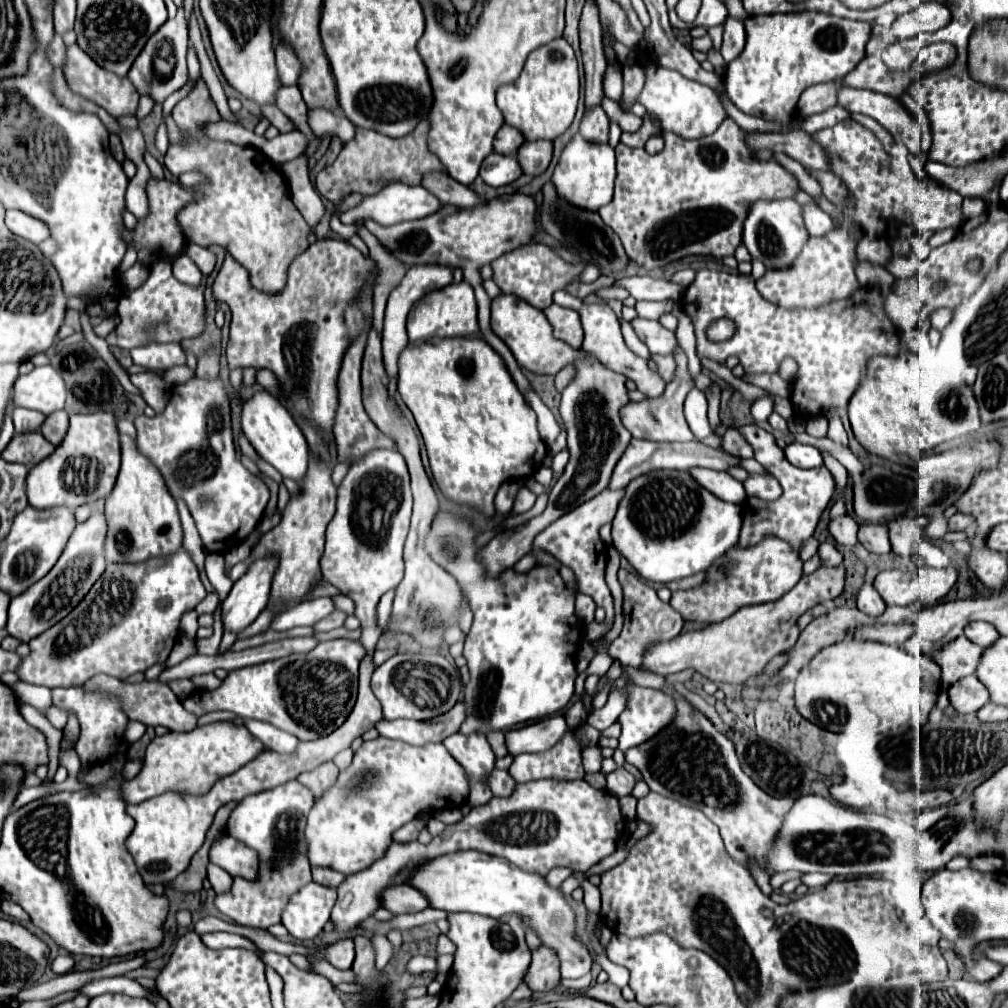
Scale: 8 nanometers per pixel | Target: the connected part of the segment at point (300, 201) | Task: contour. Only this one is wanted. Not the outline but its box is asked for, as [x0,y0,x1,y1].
[275,154,325,244]

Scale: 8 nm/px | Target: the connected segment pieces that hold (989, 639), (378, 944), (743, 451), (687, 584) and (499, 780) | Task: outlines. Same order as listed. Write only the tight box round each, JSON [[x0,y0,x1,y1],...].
[[965,622,999,648],[371,936,391,968],[721,428,753,459],[667,572,705,592],[489,768,515,798]]

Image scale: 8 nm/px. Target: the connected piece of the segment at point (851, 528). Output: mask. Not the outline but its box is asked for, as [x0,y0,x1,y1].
[829,516,859,550]

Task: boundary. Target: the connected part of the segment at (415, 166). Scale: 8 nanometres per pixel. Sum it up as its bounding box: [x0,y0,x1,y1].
[317,120,447,204]

